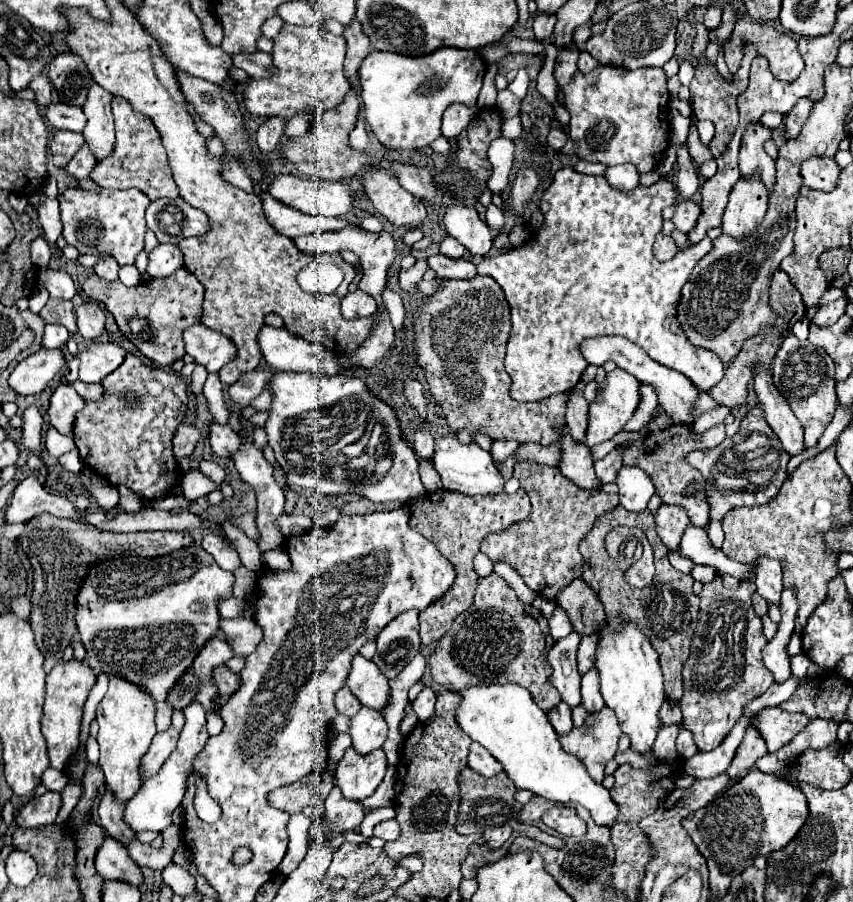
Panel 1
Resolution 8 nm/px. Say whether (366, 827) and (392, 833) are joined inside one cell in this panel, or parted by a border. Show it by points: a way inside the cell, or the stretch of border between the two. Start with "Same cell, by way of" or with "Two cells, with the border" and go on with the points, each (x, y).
Two cells, with the border (373, 835), (374, 827), (376, 827), (378, 823), (381, 823), (382, 821), (389, 821), (390, 819), (396, 818)

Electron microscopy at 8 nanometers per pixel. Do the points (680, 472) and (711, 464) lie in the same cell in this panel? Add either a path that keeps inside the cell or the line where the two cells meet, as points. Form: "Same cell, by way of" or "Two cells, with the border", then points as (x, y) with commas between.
Two cells, with the border (711, 520), (704, 476), (697, 472), (697, 468), (687, 464), (686, 457), (692, 451), (716, 447), (726, 437)

